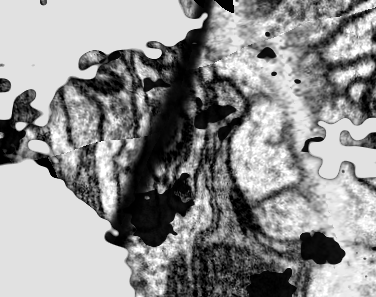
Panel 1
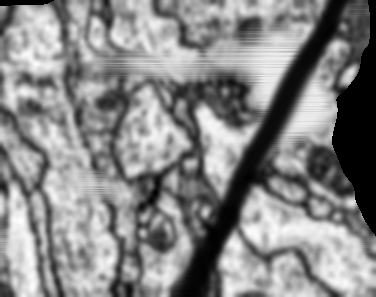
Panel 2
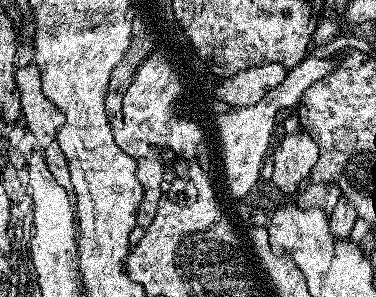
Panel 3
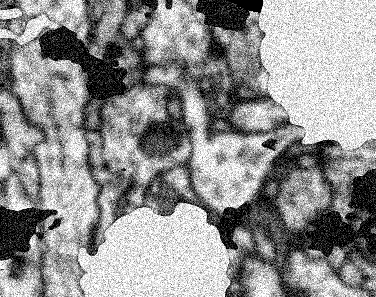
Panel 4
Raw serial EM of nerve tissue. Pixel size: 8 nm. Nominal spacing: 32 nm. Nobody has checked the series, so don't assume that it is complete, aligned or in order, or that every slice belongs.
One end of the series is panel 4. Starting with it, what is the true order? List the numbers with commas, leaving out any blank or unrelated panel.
4, 3, 2, 1

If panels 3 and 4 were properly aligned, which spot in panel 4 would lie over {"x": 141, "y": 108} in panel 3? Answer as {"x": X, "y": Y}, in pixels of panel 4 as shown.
{"x": 119, "y": 141}

